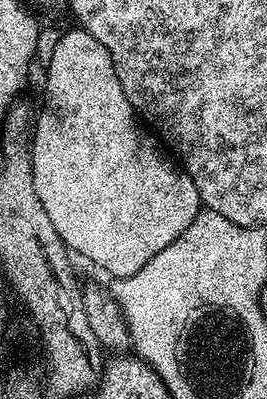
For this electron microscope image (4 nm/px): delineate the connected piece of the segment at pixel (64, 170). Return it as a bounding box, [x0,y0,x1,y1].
[31,26,203,278]

